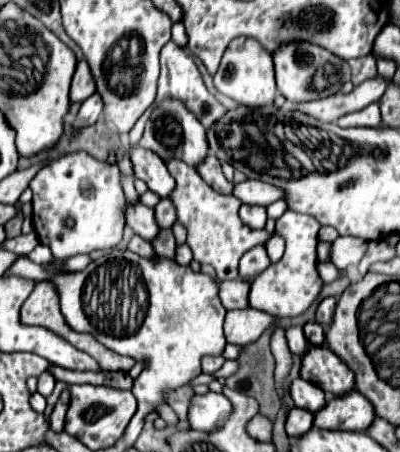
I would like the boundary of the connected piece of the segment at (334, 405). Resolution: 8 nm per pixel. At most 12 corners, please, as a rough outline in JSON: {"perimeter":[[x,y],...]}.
{"perimeter":[[353,389],[327,399],[313,427],[365,431],[373,405]]}

